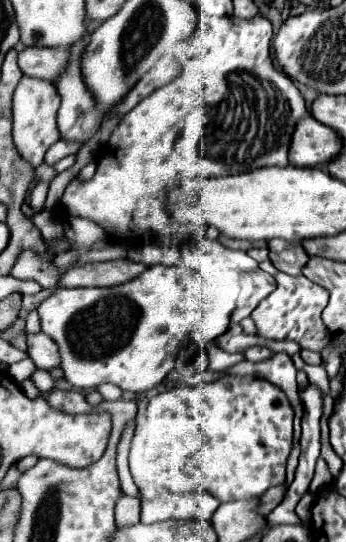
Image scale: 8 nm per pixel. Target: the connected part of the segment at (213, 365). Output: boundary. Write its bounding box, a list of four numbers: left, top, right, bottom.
[207,342,245,370]

